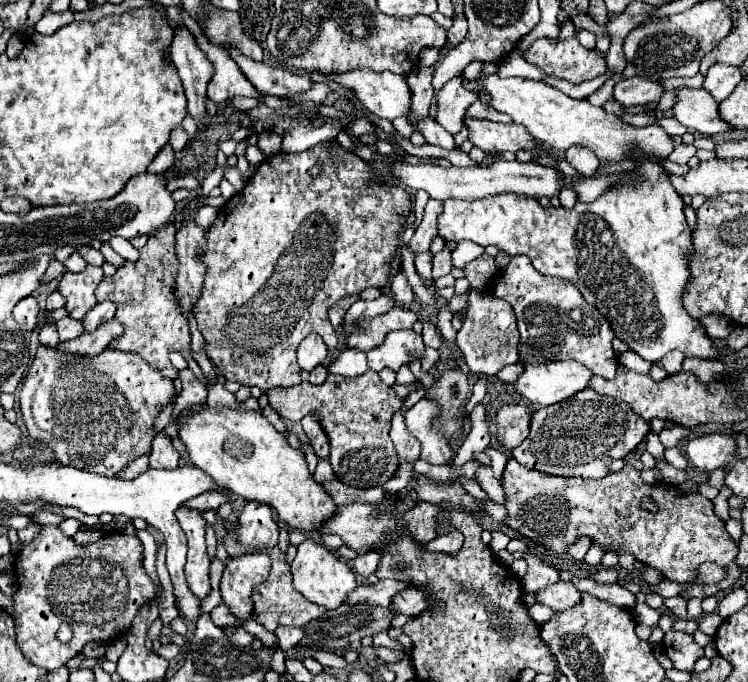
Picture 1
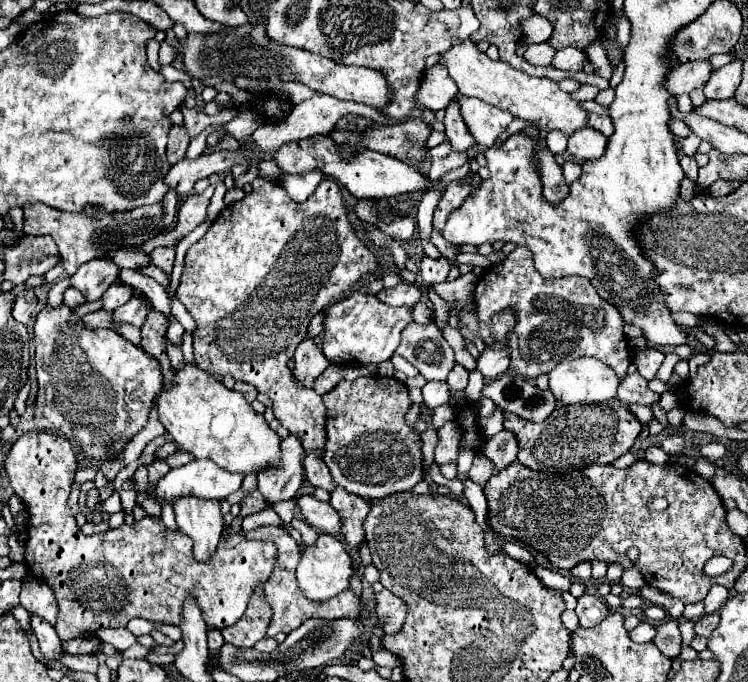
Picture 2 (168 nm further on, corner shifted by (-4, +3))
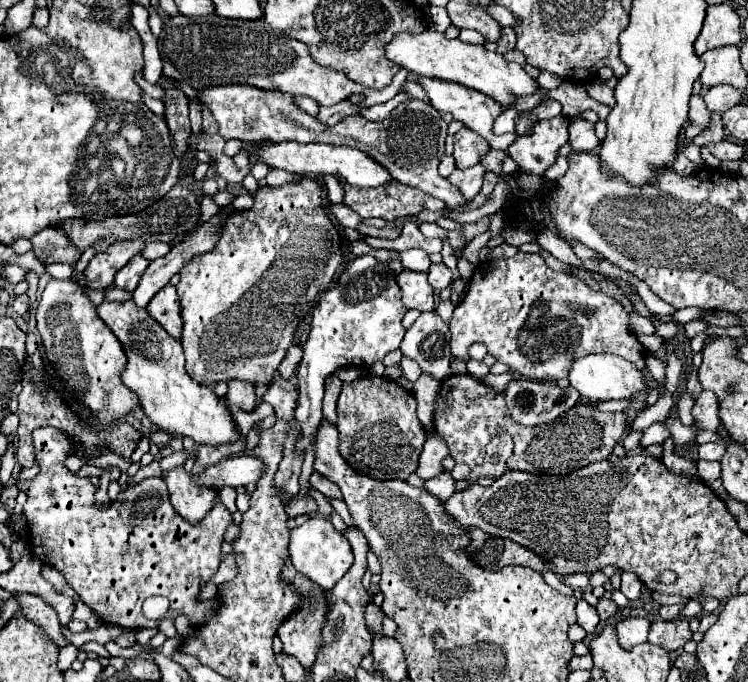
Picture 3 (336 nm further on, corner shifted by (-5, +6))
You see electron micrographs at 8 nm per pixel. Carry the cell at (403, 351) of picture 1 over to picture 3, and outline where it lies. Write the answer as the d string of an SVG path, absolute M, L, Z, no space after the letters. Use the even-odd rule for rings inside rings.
M436 312L420 314L420 318L406 330L400 350L406 358L416 360L434 380L442 382L452 376L450 330Z

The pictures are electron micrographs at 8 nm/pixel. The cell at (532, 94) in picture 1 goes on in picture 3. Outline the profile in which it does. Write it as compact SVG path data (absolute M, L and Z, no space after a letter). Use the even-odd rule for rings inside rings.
M426 30L418 36L410 34L398 34L388 46L386 46L386 58L392 62L404 66L406 70L414 70L420 76L438 78L442 82L454 82L472 90L480 90L500 102L504 108L514 106L518 96L532 96L540 90L540 84L526 74L522 66L516 62L508 62L502 54L490 52L484 46L468 44L462 40L448 40L444 34Z

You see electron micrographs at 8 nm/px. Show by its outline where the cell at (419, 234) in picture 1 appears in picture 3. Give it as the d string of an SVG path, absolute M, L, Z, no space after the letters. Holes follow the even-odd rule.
M476 164L476 166L466 168L466 170L454 170L448 180L462 192L464 198L470 200L472 196L478 194L478 190L480 190L480 186L482 186L482 174L484 174L484 172L486 172L486 170L484 170L480 164Z

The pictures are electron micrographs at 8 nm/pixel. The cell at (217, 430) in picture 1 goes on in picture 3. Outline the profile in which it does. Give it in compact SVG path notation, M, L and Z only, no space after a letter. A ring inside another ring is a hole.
M130 300L102 302L98 306L98 316L122 342L128 356L128 366L122 372L124 384L140 394L142 410L152 424L176 438L192 438L196 444L206 444L212 448L242 440L232 412L222 404L220 396L212 388L202 386L188 376L184 368L182 344L168 336L146 310L138 310Z

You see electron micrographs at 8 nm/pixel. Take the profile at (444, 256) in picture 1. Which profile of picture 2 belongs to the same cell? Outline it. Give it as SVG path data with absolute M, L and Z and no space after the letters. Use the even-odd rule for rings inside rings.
M423 257L421 263L419 263L419 271L421 271L421 279L427 283L427 285L435 285L435 283L443 283L447 279L447 273L449 273L451 265L445 257L441 259L429 259L429 257Z

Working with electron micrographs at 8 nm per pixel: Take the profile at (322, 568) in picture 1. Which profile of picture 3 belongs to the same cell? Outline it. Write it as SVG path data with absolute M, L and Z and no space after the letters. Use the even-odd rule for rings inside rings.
M312 516L306 524L292 528L290 532L290 558L294 568L308 576L312 582L320 584L324 590L332 590L336 582L348 572L352 566L352 548L350 542L332 526L330 520Z

